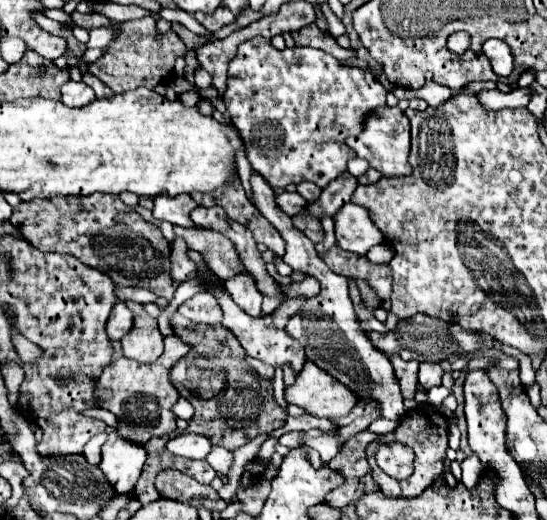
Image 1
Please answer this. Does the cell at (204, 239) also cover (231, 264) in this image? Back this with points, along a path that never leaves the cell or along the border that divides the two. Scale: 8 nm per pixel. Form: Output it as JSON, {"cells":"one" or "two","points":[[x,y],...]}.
{"cells":"one","points":[[217,248]]}

